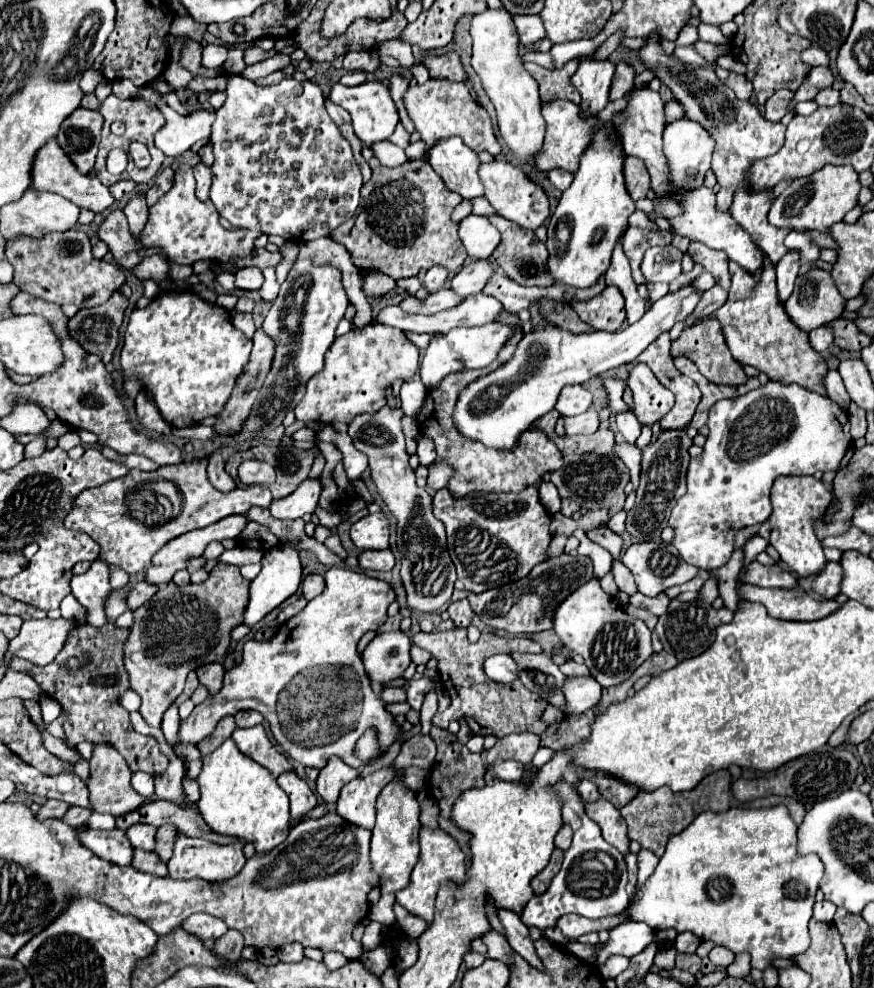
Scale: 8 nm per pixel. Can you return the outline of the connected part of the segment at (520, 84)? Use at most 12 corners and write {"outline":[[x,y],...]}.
{"outline":[[473,16],[471,66],[515,158],[543,144],[537,82],[513,16]]}

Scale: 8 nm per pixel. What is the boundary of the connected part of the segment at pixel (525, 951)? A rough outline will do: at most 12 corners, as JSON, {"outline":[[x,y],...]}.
{"outline":[[497,912],[511,948],[533,968],[545,972],[529,936],[515,912]]}

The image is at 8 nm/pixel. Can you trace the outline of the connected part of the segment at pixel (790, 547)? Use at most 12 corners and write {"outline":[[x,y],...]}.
{"outline":[[813,476],[771,490],[771,546],[801,578],[825,570],[813,524],[831,492]]}

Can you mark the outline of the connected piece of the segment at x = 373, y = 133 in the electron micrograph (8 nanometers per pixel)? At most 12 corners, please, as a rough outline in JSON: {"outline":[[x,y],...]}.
{"outline":[[379,80],[329,98],[351,114],[367,146],[387,140],[399,124],[389,86]]}

